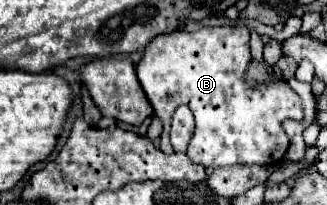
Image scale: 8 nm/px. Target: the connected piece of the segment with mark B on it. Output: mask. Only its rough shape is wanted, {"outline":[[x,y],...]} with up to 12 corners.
{"outline":[[176,30],[136,66],[168,128],[186,104],[200,166],[274,166],[282,122],[304,118],[286,82],[244,84],[250,32]]}

